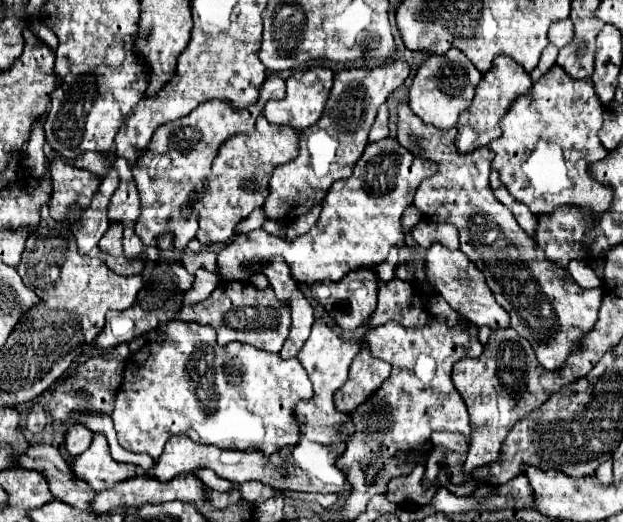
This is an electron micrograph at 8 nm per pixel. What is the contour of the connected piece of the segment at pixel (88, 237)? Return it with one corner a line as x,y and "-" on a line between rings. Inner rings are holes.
109,171
107,175
99,175
99,189
95,199
83,213
75,213
75,221
71,221
69,229
77,241
79,253
89,255
93,247
97,247
103,233
109,229
107,225
107,205
113,191
119,185
119,175

